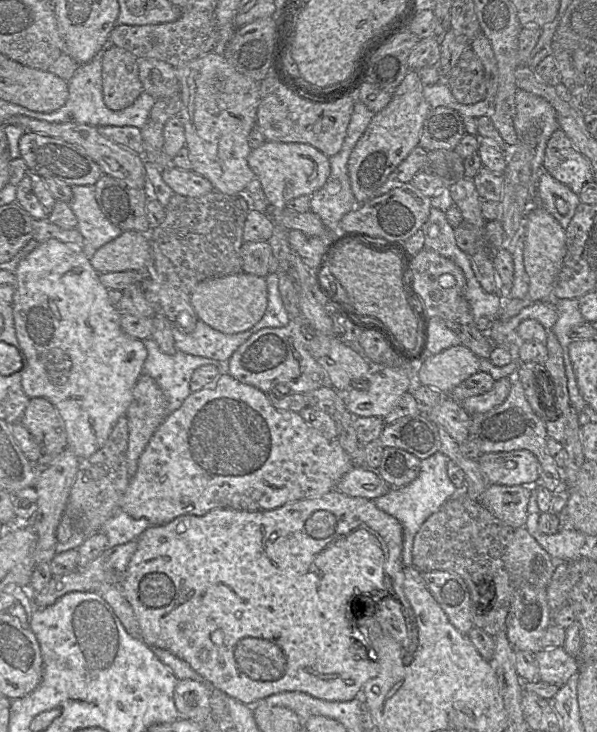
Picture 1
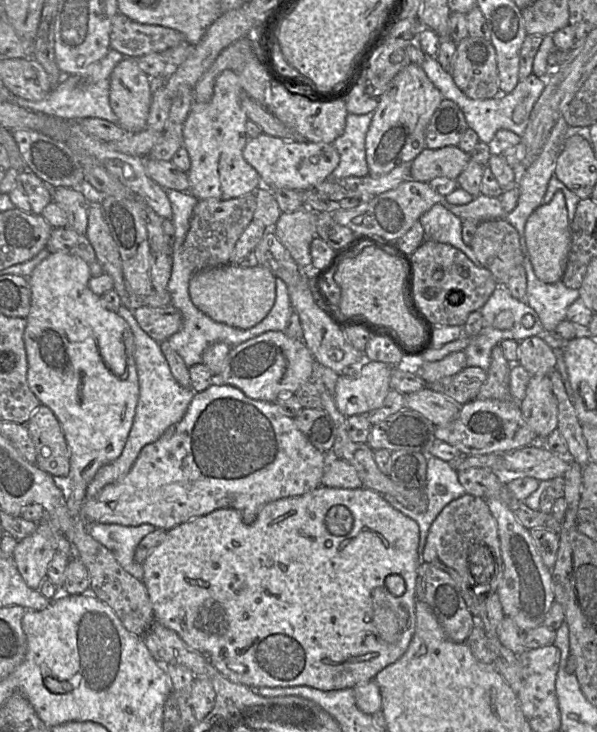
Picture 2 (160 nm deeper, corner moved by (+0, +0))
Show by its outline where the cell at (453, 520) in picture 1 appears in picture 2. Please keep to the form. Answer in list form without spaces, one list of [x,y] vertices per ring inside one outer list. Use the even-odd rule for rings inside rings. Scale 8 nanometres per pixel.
[[[464,494],[447,504],[429,528],[422,553],[422,561],[447,572],[455,580],[460,587],[468,611],[477,619],[481,605],[489,595],[497,591],[499,581],[502,578],[502,557],[497,522],[486,501],[477,496]],[[474,543],[485,544],[497,564],[490,584],[476,584],[470,572],[468,562],[469,548]]]

